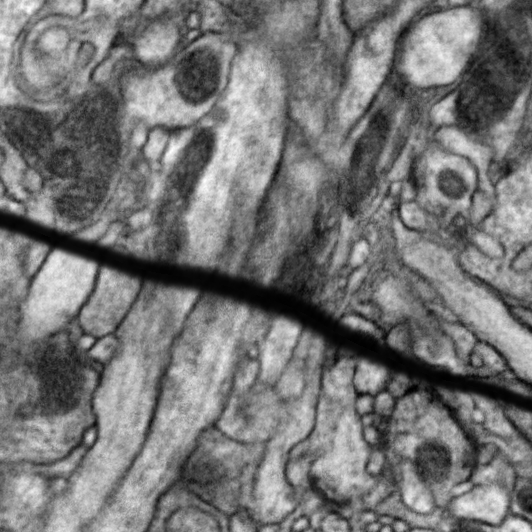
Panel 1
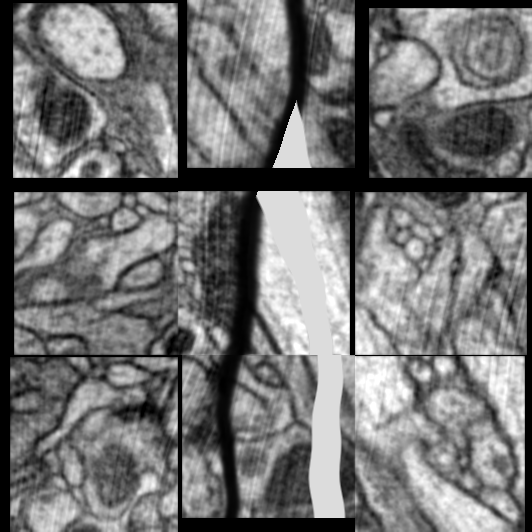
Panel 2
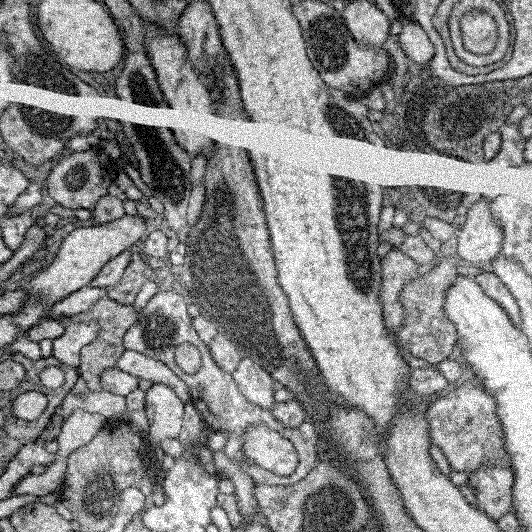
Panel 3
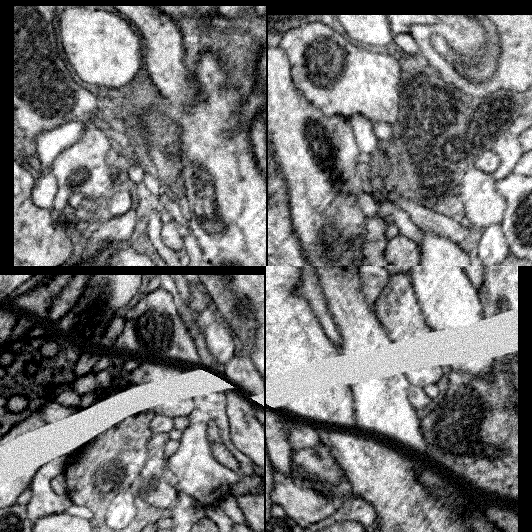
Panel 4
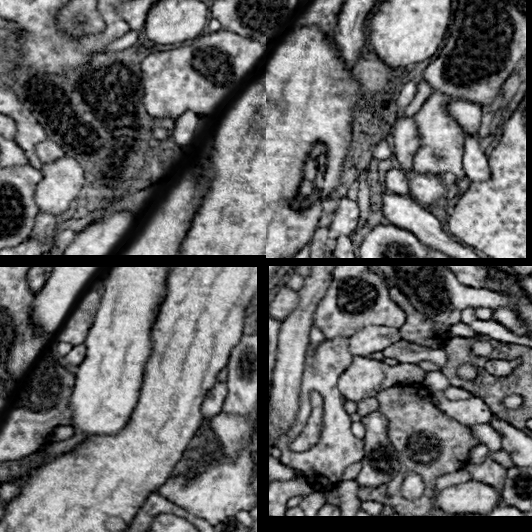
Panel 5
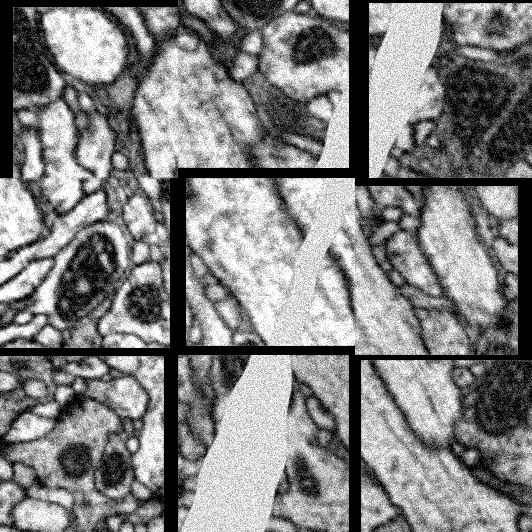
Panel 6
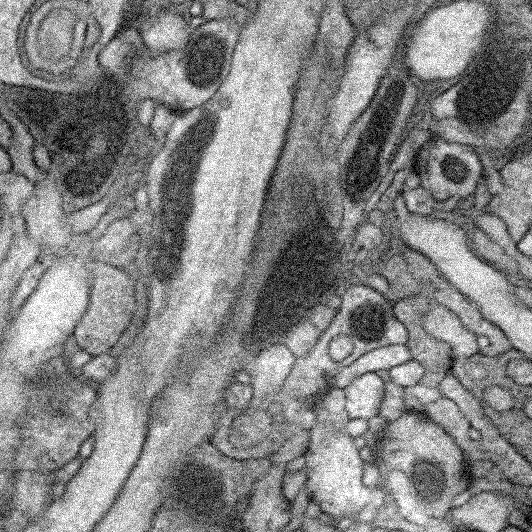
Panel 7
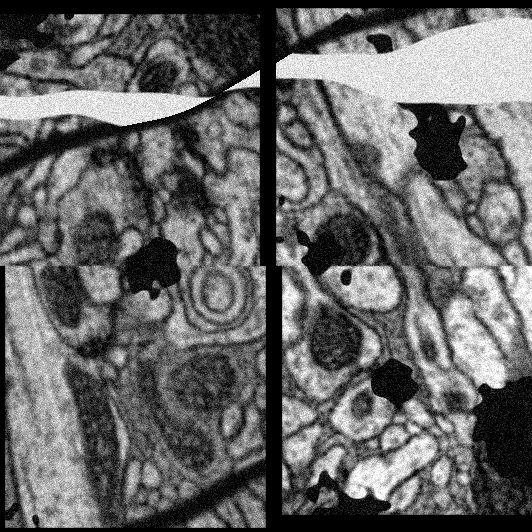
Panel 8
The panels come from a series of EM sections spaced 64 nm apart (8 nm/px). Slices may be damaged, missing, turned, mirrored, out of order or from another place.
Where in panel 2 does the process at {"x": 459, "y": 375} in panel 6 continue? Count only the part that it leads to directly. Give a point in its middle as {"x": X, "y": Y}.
{"x": 423, "y": 373}

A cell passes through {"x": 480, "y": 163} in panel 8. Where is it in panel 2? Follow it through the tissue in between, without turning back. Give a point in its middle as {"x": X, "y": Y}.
{"x": 452, "y": 408}

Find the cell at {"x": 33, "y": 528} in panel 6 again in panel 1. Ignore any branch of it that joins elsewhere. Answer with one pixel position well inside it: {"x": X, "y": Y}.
{"x": 489, "y": 504}

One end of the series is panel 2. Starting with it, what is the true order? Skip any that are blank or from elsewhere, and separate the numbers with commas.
2, 8, 3, 7, 1, 4, 5, 6

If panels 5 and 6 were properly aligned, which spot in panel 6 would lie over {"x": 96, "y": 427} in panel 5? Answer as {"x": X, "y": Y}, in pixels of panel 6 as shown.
{"x": 443, "y": 449}

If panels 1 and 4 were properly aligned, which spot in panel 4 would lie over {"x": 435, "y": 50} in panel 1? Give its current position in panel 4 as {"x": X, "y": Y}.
{"x": 99, "y": 49}

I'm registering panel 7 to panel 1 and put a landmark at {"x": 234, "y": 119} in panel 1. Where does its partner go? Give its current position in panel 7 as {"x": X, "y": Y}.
{"x": 238, "y": 104}

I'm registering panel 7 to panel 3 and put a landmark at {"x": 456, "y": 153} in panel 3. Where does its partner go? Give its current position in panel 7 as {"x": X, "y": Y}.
{"x": 78, "y": 165}

